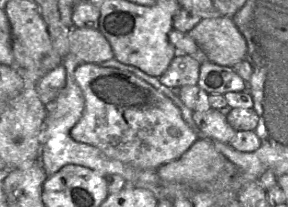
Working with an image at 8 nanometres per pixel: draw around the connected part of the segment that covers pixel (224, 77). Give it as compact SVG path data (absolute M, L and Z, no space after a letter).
M209 59L200 64L198 85L208 94L243 91L246 84L233 67L222 66Z

